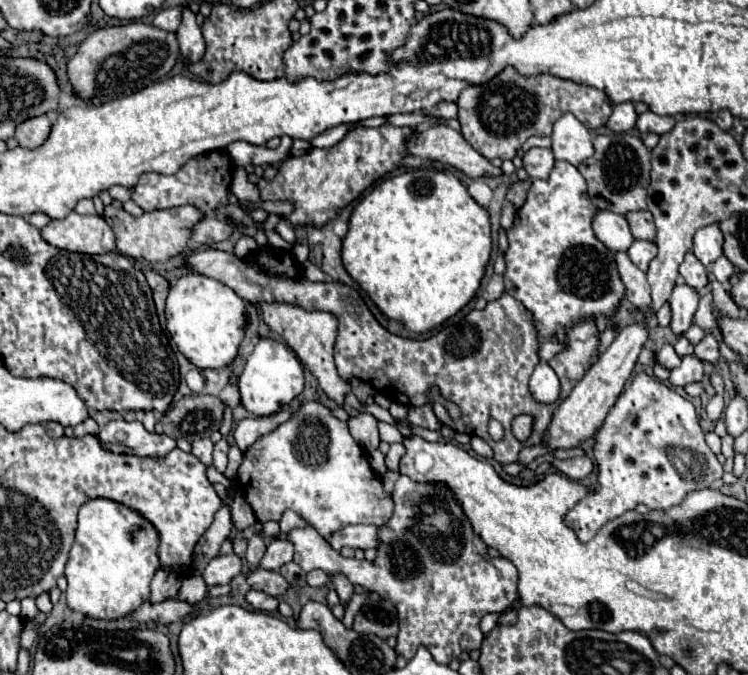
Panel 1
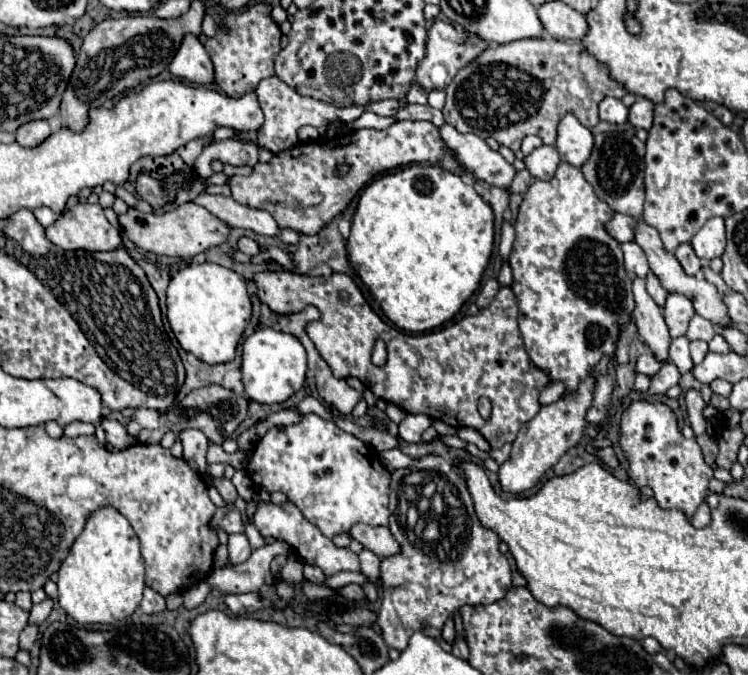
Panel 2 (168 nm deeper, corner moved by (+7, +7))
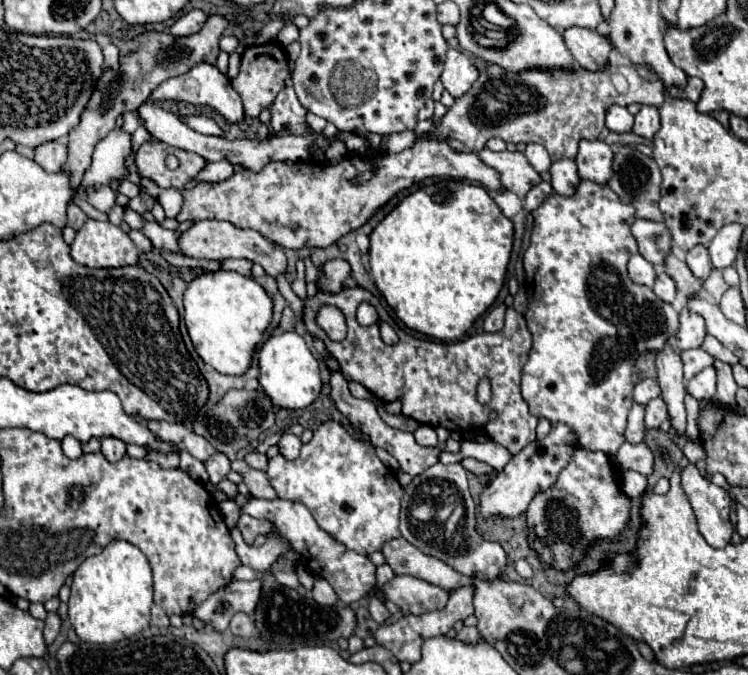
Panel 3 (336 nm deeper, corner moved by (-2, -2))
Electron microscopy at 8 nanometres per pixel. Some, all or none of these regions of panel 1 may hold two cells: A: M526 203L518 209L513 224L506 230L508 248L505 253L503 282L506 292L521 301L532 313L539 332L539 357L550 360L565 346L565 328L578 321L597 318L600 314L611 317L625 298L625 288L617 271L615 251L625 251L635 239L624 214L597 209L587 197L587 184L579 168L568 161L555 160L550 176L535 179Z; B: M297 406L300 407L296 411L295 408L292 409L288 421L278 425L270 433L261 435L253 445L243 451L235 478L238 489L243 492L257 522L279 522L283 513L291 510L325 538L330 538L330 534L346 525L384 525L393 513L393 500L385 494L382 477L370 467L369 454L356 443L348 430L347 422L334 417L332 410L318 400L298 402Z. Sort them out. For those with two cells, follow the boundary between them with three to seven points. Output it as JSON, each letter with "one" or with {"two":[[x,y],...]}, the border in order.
{"A":{"two":[[597,209],[593,213],[590,223],[593,233],[613,251]]},"B":"one"}

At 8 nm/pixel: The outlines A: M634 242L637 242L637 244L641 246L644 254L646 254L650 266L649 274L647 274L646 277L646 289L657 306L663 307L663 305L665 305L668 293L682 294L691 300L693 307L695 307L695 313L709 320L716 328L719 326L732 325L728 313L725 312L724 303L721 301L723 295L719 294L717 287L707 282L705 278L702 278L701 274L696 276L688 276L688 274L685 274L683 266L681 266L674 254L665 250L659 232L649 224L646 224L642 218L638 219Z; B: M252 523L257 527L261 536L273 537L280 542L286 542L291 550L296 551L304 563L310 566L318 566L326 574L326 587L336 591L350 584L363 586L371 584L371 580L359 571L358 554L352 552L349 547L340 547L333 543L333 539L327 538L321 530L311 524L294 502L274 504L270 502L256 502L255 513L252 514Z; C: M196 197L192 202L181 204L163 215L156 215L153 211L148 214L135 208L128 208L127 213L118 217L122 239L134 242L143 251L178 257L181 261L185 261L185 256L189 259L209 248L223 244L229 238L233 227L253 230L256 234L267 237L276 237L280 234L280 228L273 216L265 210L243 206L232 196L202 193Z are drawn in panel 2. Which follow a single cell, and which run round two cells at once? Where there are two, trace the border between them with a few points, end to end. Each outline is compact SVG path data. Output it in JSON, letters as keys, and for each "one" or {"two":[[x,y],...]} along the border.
{"A":{"two":[[650,271],[656,275],[661,285],[668,292]]},"B":{"two":[[359,572],[343,570],[326,577]]},"C":{"two":[[192,202],[202,205],[232,227]]}}

